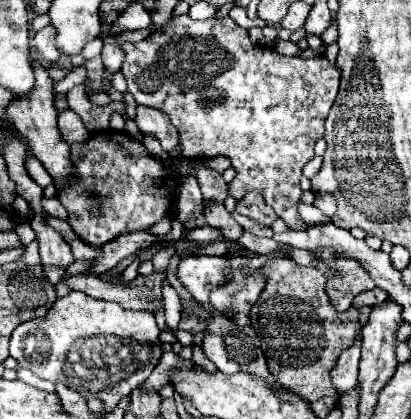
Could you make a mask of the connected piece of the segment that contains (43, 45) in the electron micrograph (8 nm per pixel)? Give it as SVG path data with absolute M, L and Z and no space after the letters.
M50 24L44 30L36 32L36 36L32 38L32 46L40 54L40 58L48 64L54 64L60 58L60 52L56 50L56 44L54 44L54 38L56 38L56 30Z

